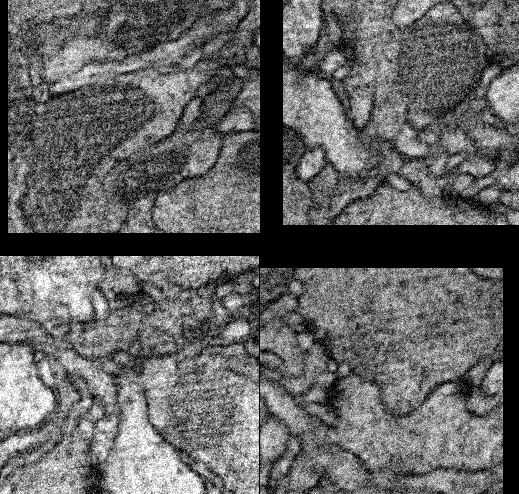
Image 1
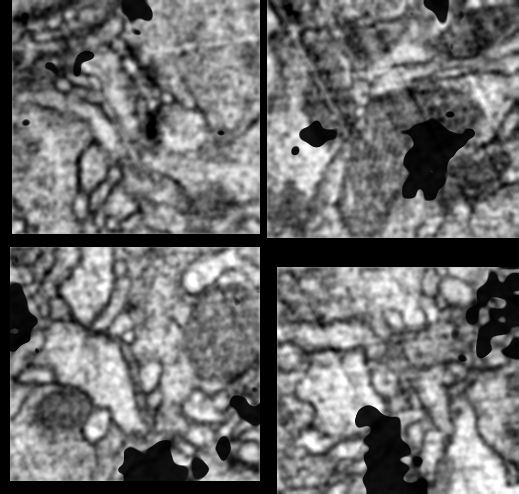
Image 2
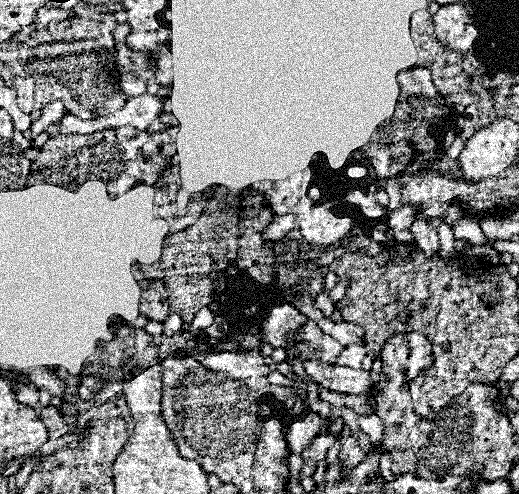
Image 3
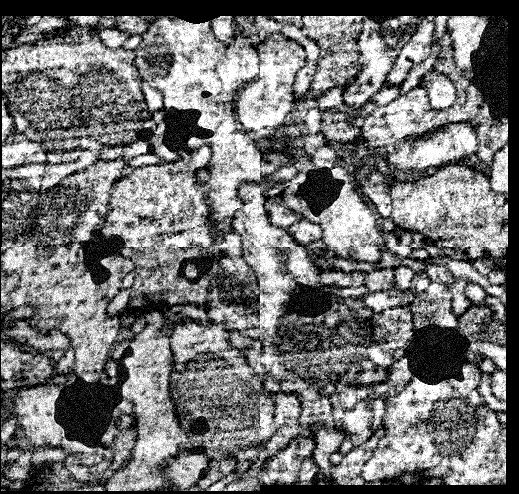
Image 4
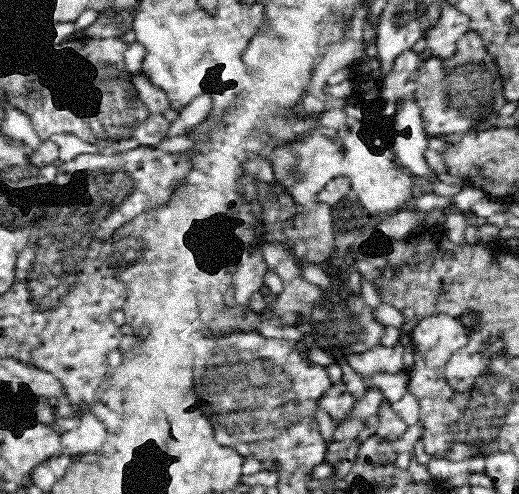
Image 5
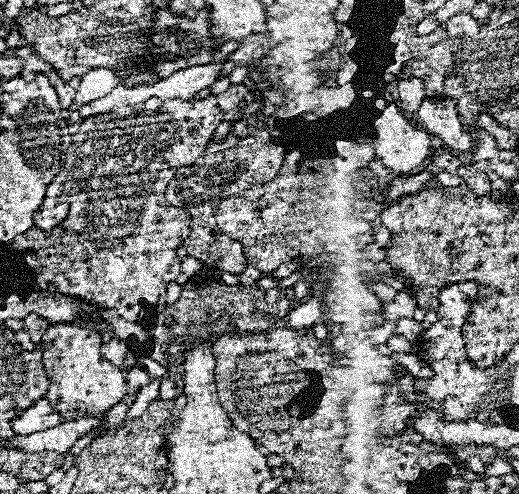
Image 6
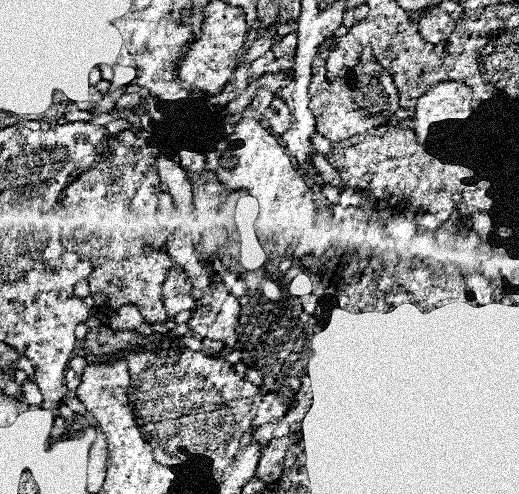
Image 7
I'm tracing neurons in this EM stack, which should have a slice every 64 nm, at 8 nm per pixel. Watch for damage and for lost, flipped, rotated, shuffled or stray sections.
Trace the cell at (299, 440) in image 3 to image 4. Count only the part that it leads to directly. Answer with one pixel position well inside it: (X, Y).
(287, 406)

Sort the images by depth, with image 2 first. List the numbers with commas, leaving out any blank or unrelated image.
2, 1, 6, 3, 5, 7, 4

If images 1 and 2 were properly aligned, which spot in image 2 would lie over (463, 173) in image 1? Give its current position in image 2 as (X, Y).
(249, 440)

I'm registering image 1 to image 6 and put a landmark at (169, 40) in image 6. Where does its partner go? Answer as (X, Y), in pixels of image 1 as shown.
(138, 17)

